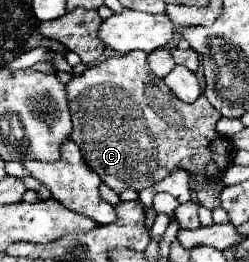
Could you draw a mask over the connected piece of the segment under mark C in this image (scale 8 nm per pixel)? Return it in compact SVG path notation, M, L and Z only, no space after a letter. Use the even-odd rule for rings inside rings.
M131 51L123 57L111 57L95 67L89 67L79 77L73 77L67 87L69 113L73 119L73 135L71 139L79 145L85 163L105 181L115 193L123 189L141 191L151 187L153 183L165 179L173 169L185 169L191 175L189 185L199 189L199 203L207 209L215 209L219 205L219 195L215 193L215 183L219 181L223 169L231 165L231 143L229 139L221 139L215 131L215 123L219 119L217 109L201 95L195 103L179 101L171 89L149 71L147 53Z

